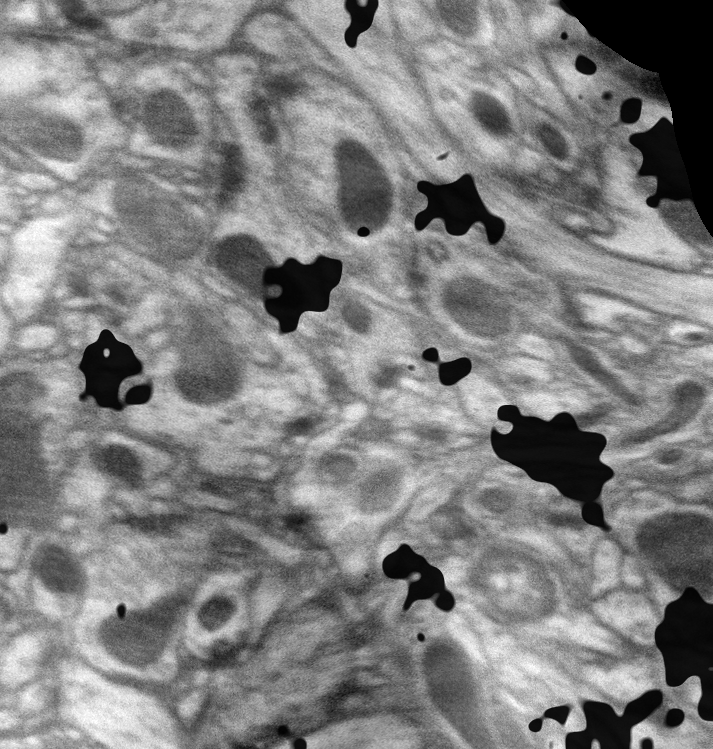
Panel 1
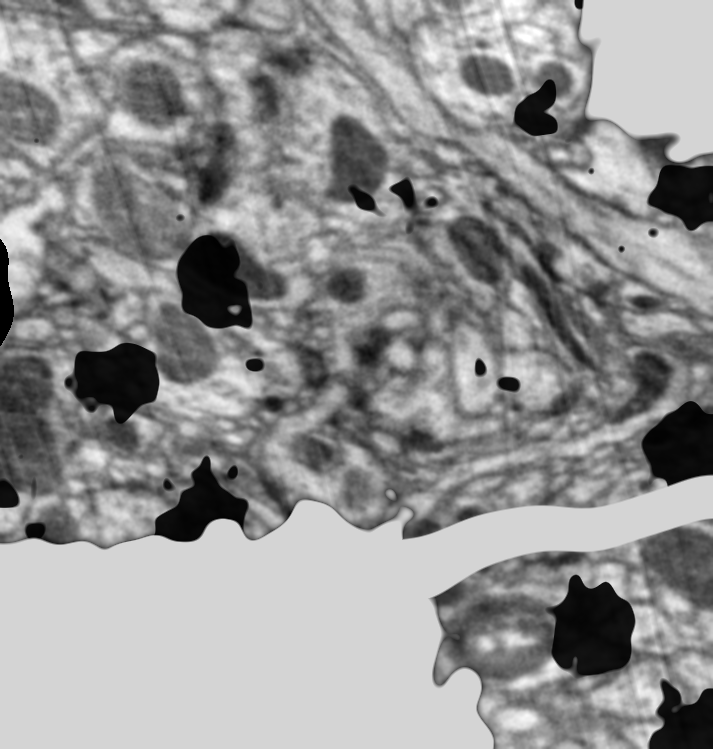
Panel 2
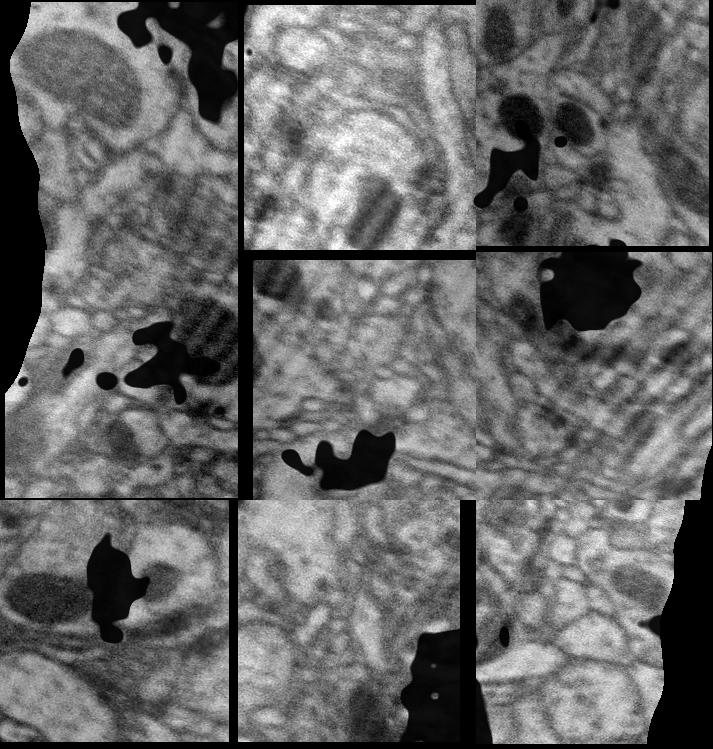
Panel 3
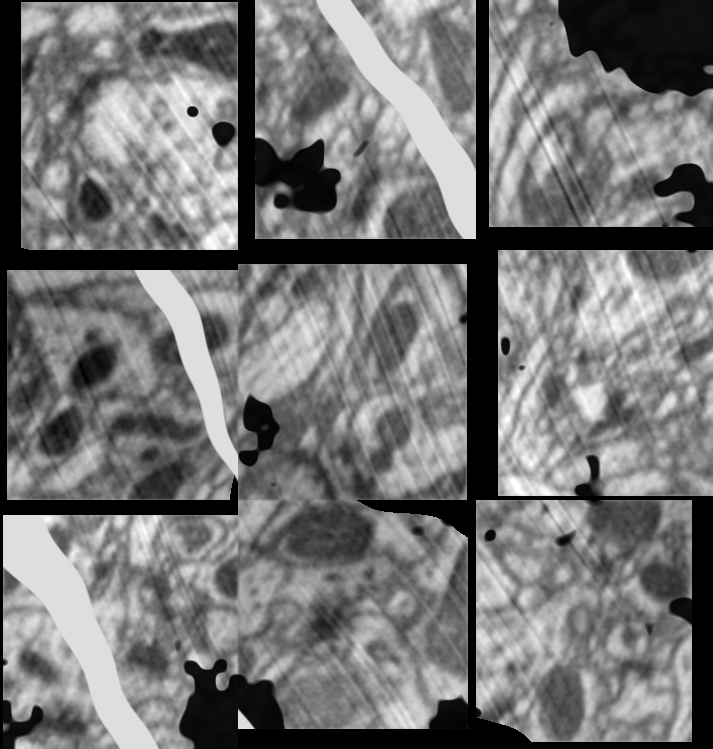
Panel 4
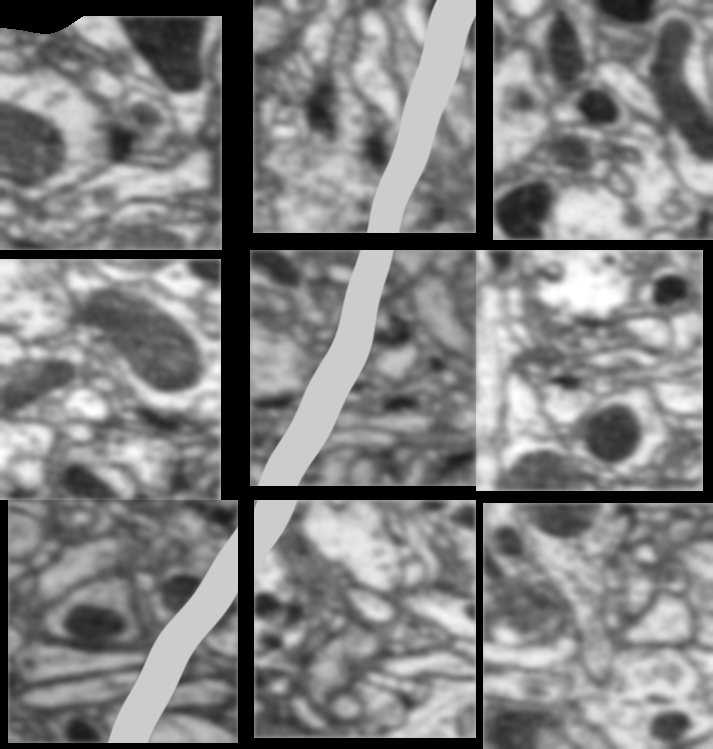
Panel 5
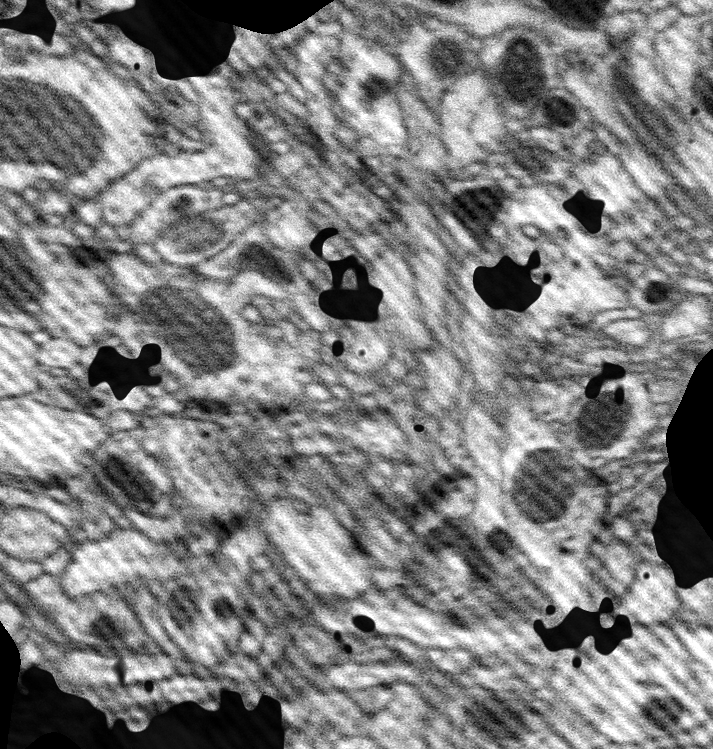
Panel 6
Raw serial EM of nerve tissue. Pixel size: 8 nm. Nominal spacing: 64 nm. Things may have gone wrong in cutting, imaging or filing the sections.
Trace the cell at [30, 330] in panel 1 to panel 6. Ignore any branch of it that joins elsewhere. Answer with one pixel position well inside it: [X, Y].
[57, 353]

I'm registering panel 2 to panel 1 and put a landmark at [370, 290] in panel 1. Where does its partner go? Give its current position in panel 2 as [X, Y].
[367, 249]

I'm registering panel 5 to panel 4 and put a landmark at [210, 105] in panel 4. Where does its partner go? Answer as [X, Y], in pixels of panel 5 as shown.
[579, 209]

